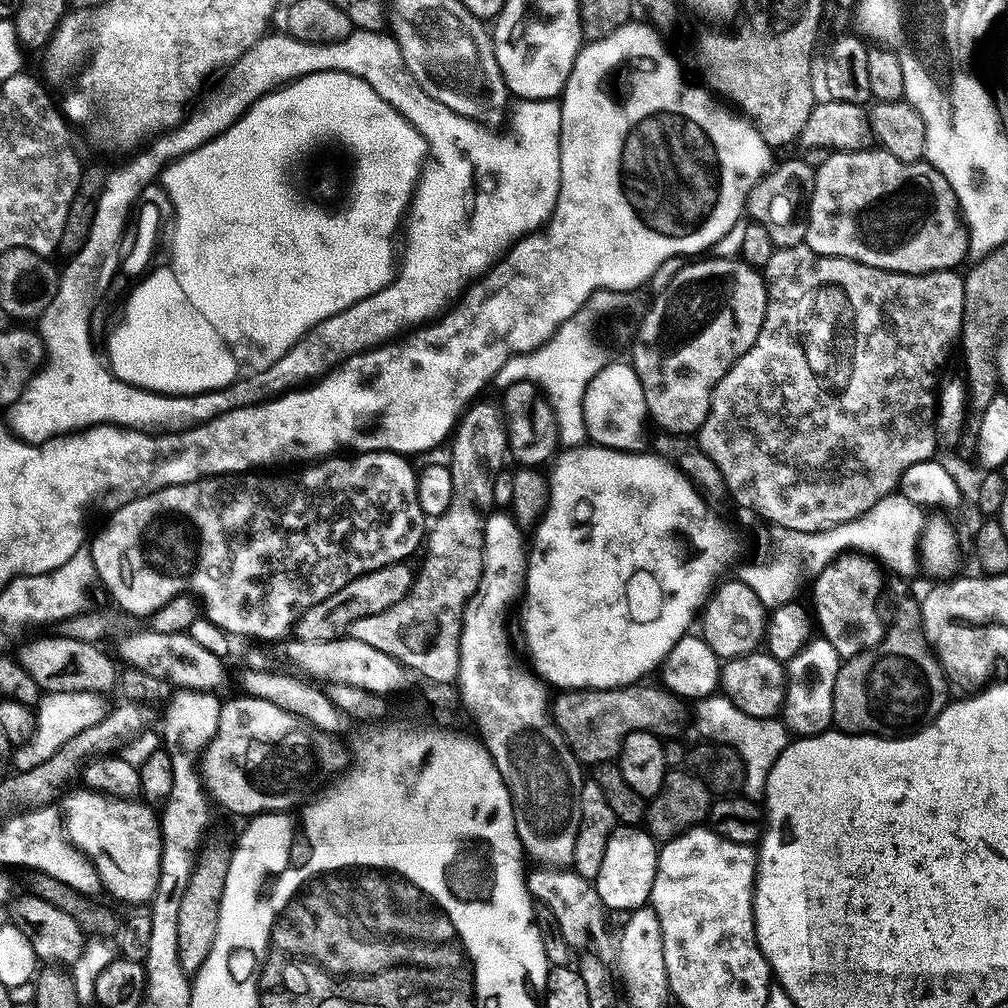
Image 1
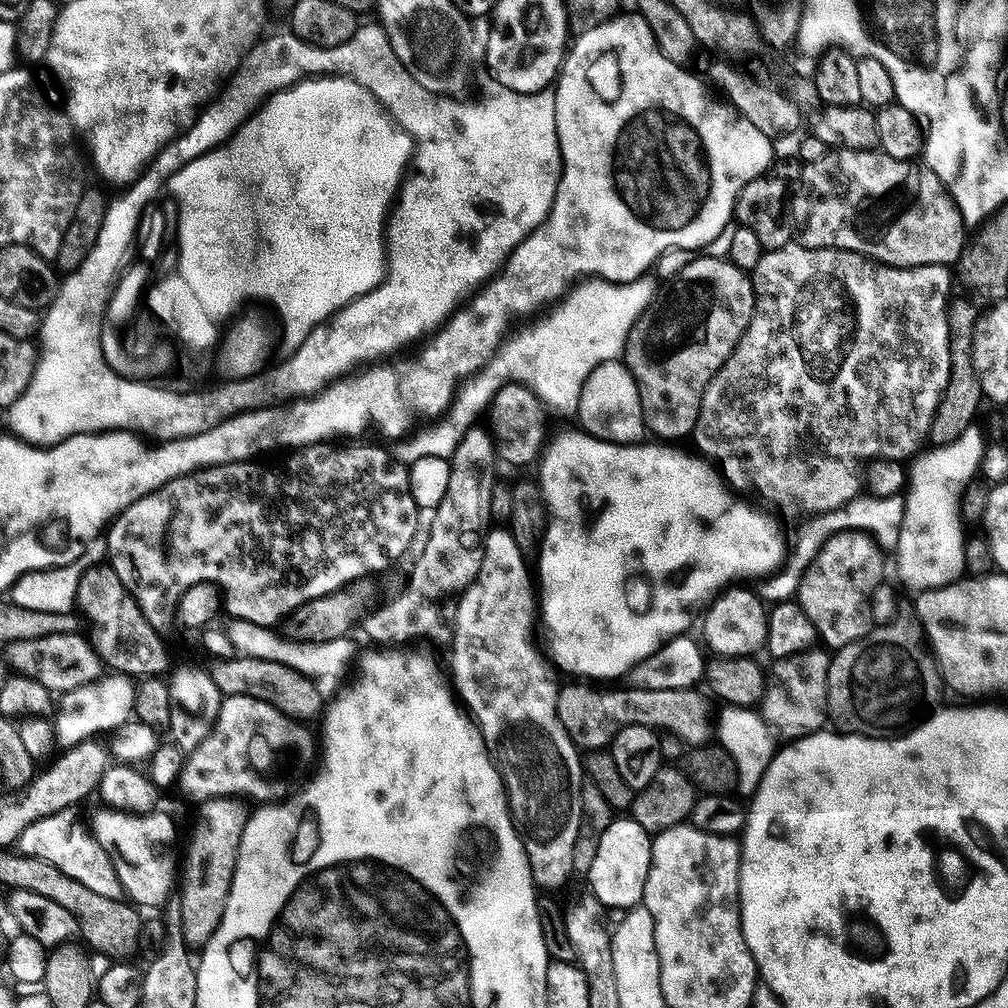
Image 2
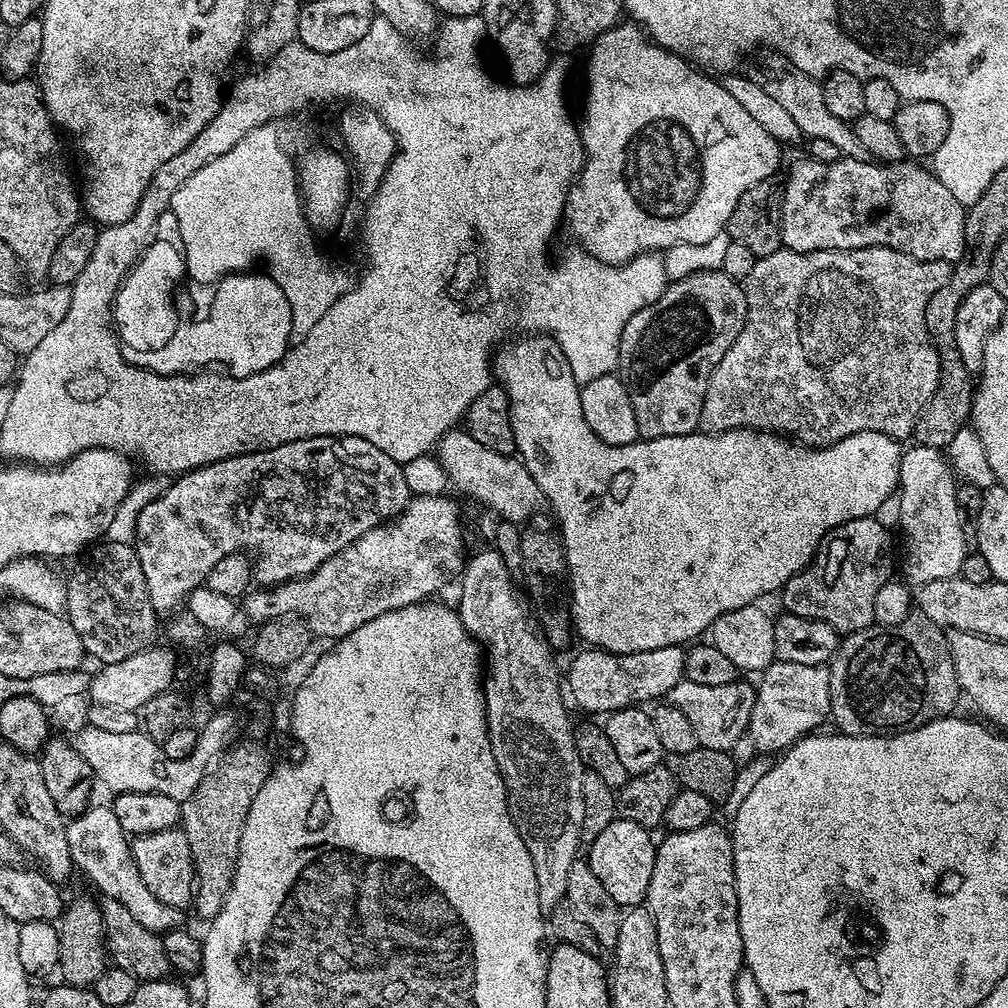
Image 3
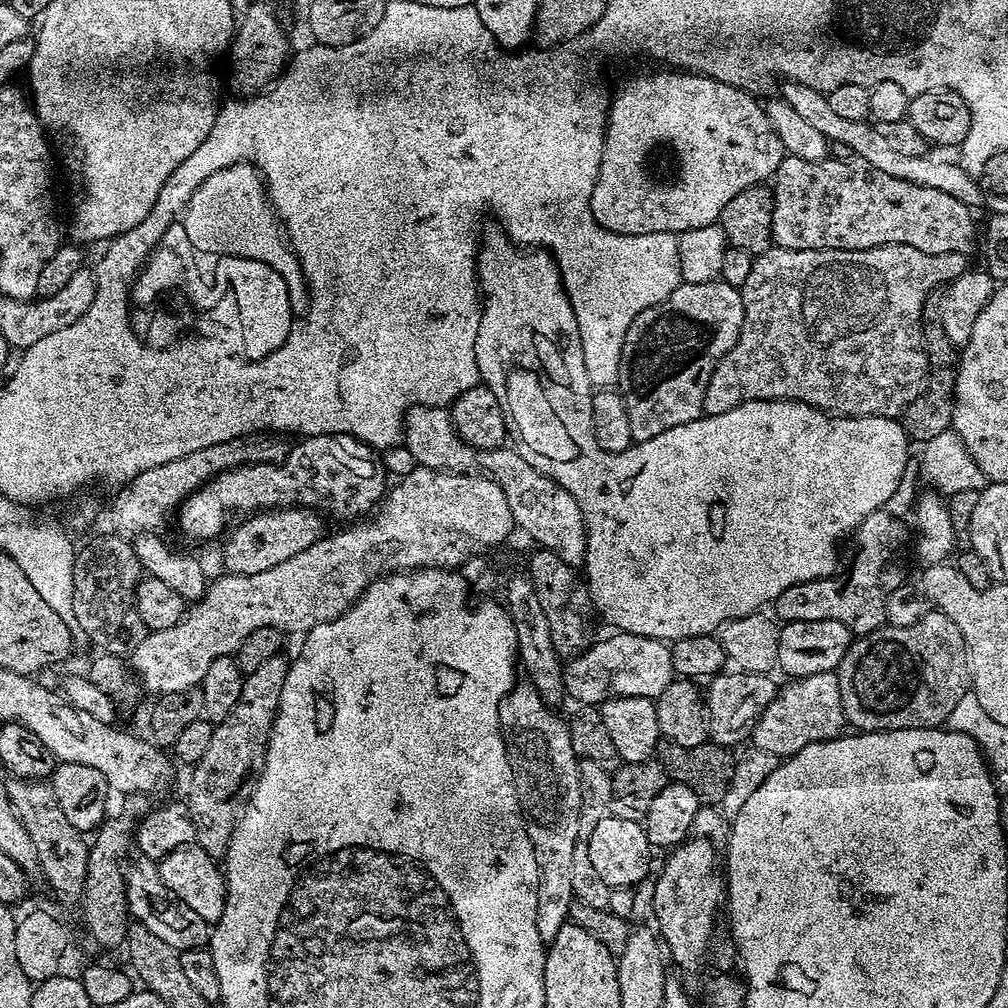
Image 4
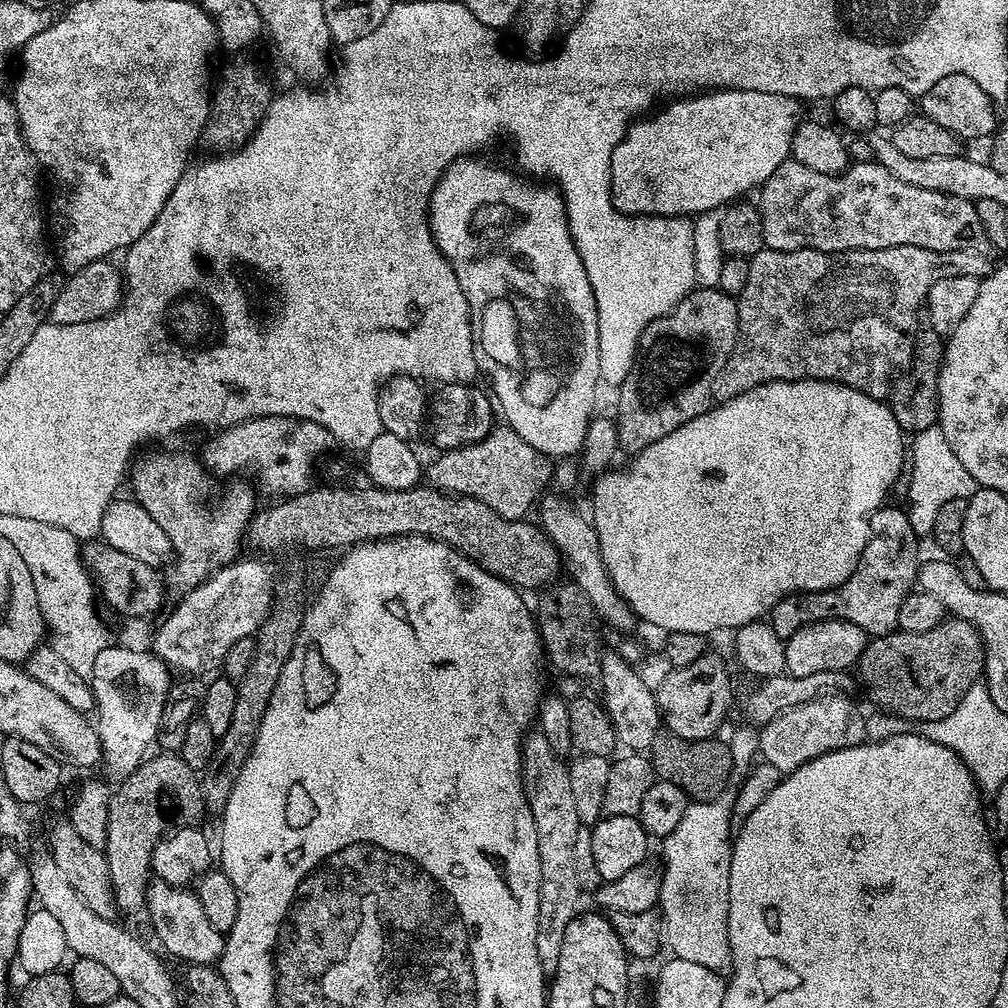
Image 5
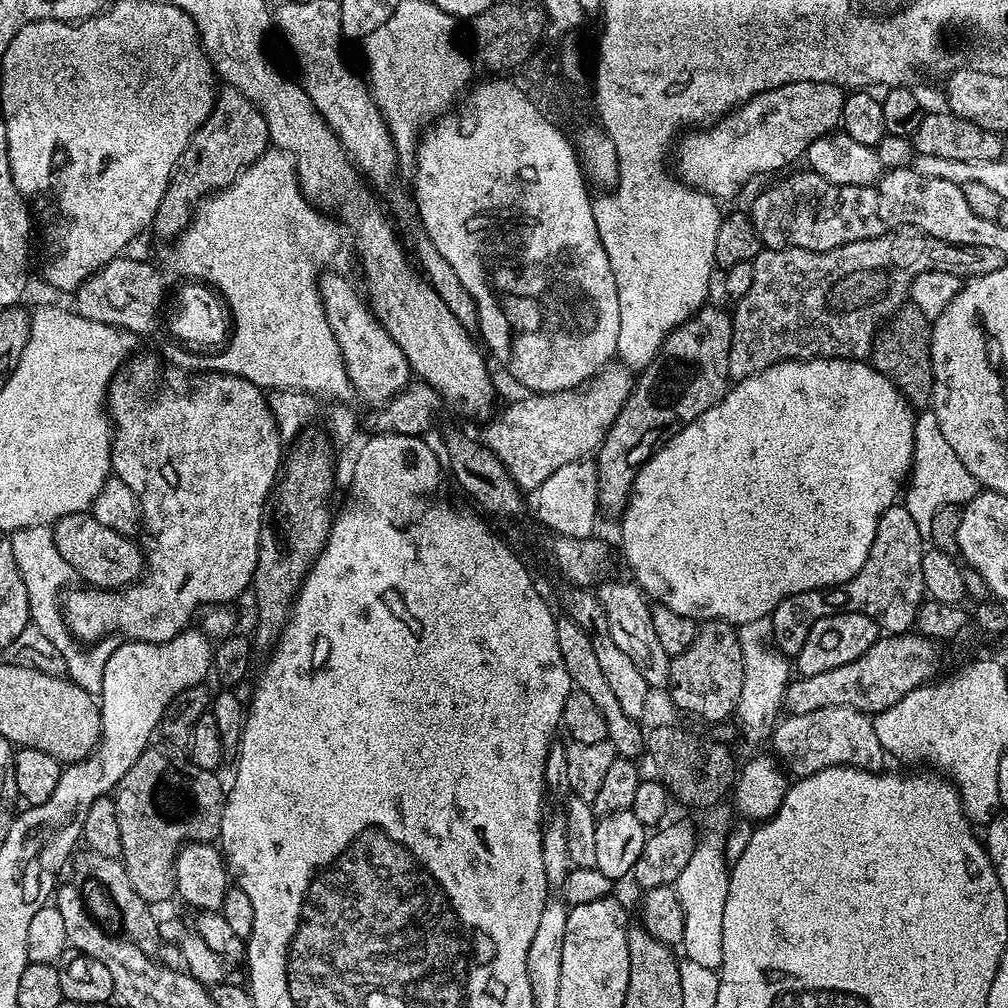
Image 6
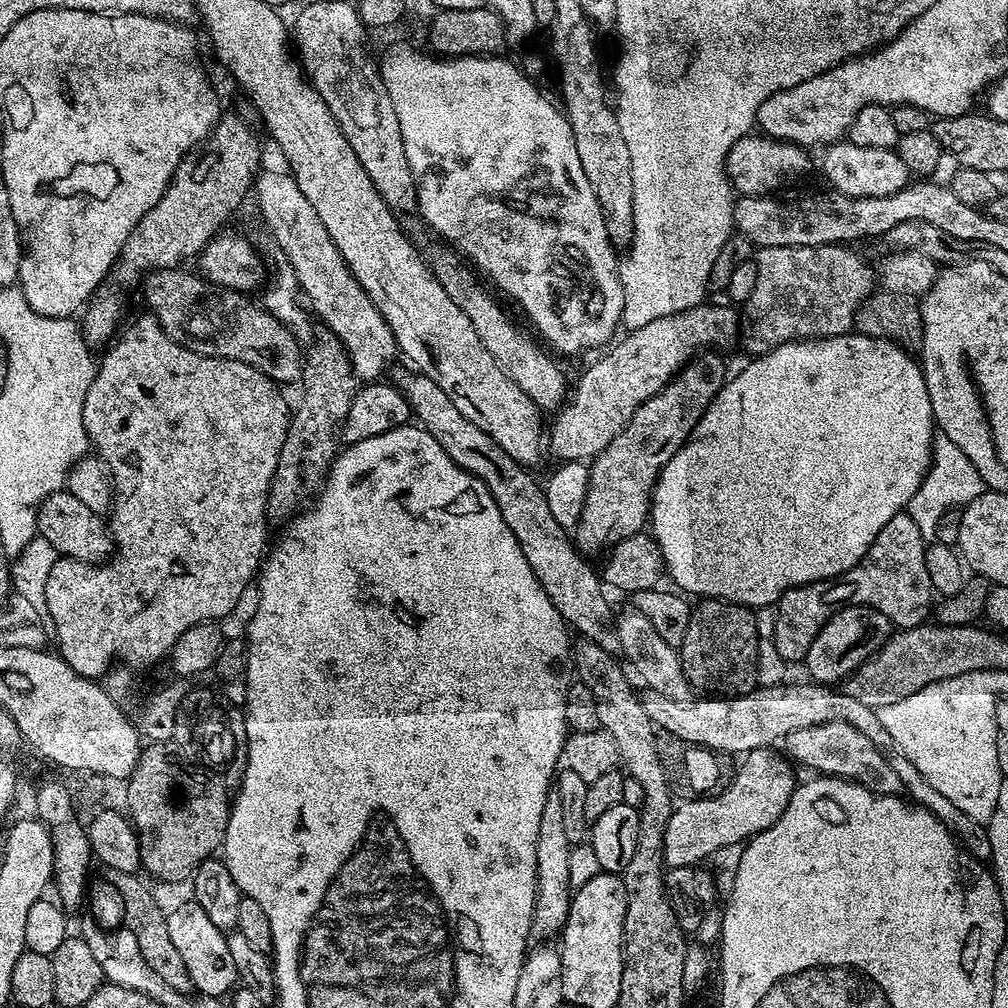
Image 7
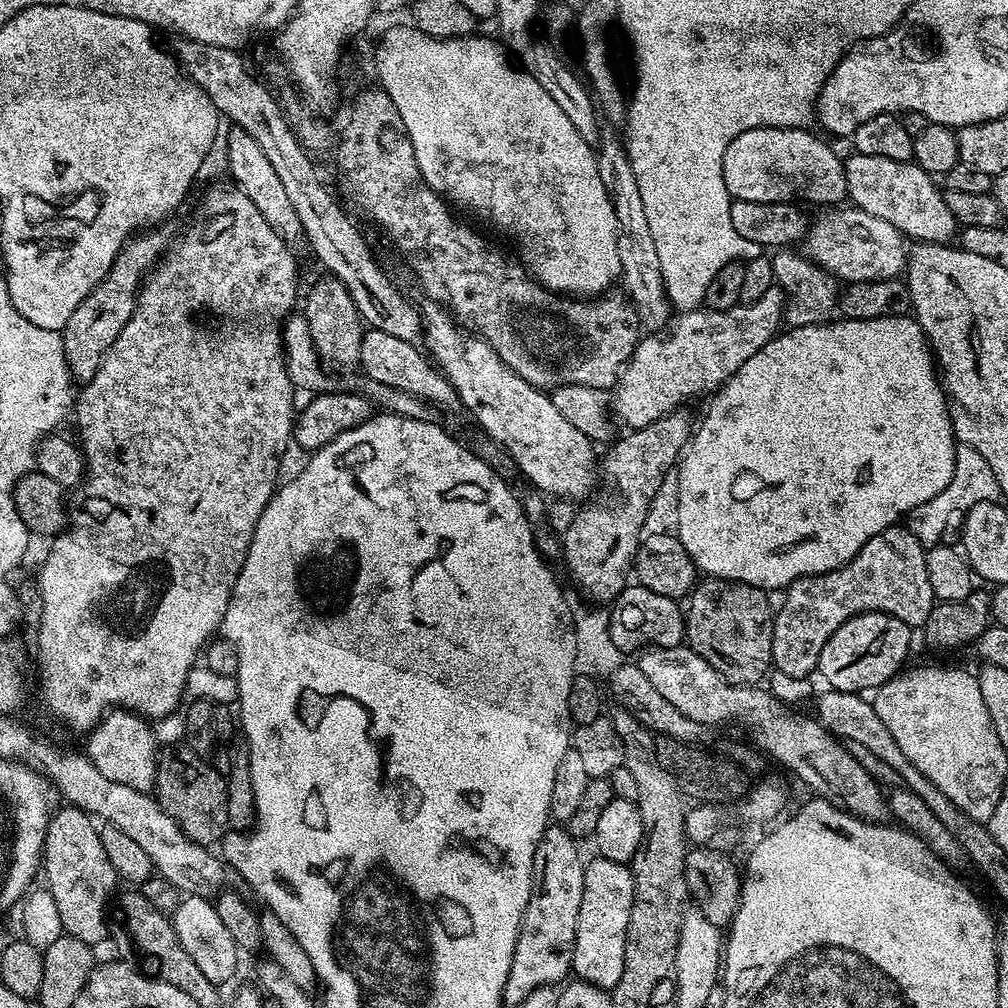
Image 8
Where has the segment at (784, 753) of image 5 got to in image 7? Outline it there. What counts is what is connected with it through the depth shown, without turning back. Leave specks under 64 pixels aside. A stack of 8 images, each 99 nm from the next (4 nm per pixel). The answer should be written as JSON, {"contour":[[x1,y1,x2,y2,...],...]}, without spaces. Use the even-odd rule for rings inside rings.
{"contour":[[824,722,796,730,783,739,782,748,788,760,797,765,805,764,806,767,813,768,813,773,821,776,839,776,842,780,853,780,855,784,860,784,880,796,900,796,904,792,902,781,894,774,882,748,874,745,862,731,846,722]]}

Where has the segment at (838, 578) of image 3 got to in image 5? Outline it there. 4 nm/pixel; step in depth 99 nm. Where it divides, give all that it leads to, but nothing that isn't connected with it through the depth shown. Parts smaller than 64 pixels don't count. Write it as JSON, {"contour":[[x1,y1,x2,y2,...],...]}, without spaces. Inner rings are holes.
{"contour":[[881,506,868,519,872,535,860,555,856,573,844,584,825,592,791,592,775,604,770,625,782,641,789,640,802,626,827,620,845,620,862,626,869,637,885,636,900,626,898,612,918,584,921,541,910,524,907,511,900,506]]}

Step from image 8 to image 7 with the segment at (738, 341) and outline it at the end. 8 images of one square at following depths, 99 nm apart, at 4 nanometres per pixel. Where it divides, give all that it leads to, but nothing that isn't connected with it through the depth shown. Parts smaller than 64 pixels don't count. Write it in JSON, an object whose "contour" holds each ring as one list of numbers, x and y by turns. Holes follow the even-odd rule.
{"contour":[[701,302,695,308,679,312,666,318,656,318,654,322,648,322,646,326,631,329,625,340,617,339,607,349,601,360,596,360,580,376,580,381,575,381,574,391,571,393,570,402,565,403,559,409,558,414,552,420,552,433,547,433,546,444,552,447,552,452,560,462,588,462,598,455,615,436,630,422,634,410,642,406,664,385,672,381,672,377,689,363,697,354,705,350,724,350,732,343,737,343,742,332,742,320,737,309,732,306,723,308,720,304,708,304]]}

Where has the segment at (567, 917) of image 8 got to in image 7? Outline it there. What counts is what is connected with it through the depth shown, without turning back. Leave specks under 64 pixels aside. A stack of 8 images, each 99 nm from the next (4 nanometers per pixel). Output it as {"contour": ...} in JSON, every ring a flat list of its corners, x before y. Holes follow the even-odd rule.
{"contour":[[549,789,546,803,542,810,538,826,538,846,535,853,538,857,538,878,536,879,535,910,532,915,531,932,538,940,550,940,563,931,569,914,572,887,570,885,569,854,571,844,563,825,562,798,556,789]]}

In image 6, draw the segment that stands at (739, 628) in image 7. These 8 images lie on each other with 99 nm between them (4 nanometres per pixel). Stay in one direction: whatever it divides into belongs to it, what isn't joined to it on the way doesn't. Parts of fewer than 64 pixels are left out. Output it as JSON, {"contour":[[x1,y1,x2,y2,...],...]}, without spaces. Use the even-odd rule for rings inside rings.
{"contour":[[705,620,697,627,694,642,682,652,677,652,668,661,668,682,666,693,672,699,672,704,680,712,685,712,688,716,697,716,700,720,705,720,708,724,716,724,719,720,724,720,727,716,731,717,738,706,738,698,742,698,742,648,738,646,738,634,733,625,728,624,725,620]]}

